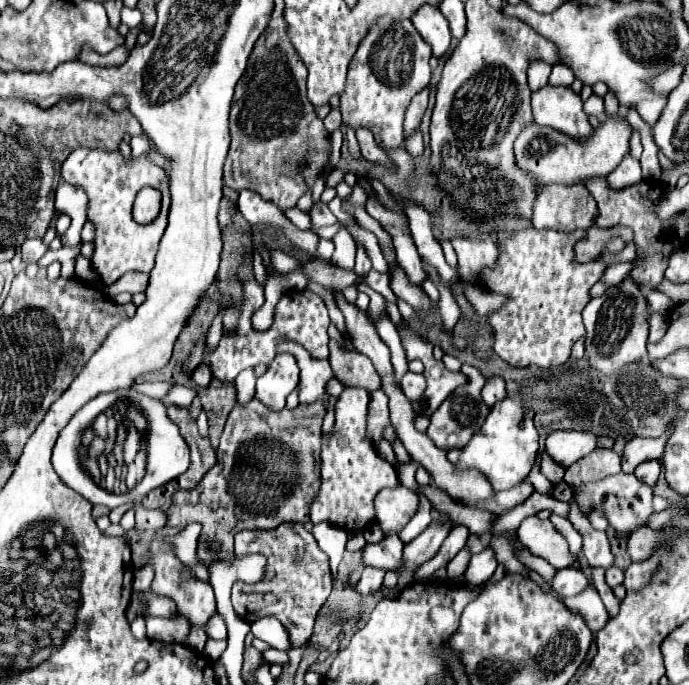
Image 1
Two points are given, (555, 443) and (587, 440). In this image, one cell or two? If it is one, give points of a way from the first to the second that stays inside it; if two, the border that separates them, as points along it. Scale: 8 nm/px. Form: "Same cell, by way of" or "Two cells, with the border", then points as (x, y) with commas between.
Same cell, by way of (571, 441)

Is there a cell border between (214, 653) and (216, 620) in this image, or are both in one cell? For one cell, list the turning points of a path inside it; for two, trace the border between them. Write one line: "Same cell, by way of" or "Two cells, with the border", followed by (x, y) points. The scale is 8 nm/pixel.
Two cells, with the border (208, 638), (227, 640)

